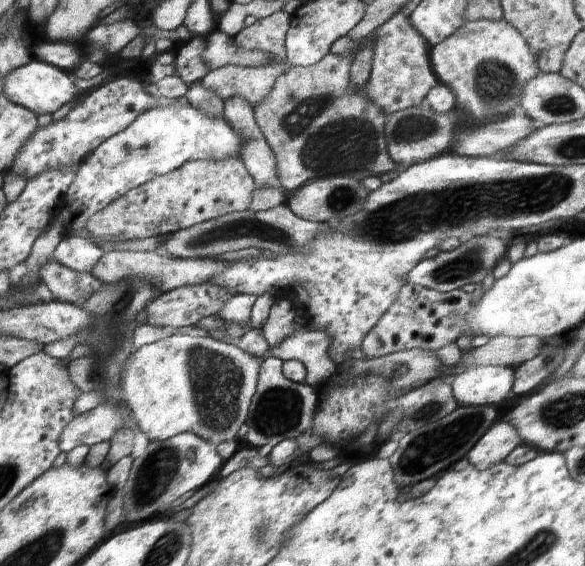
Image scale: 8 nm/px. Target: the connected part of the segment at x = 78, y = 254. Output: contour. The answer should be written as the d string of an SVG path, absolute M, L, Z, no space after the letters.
M63 236L54 249L52 259L68 269L90 274L104 251L95 242L80 236Z

